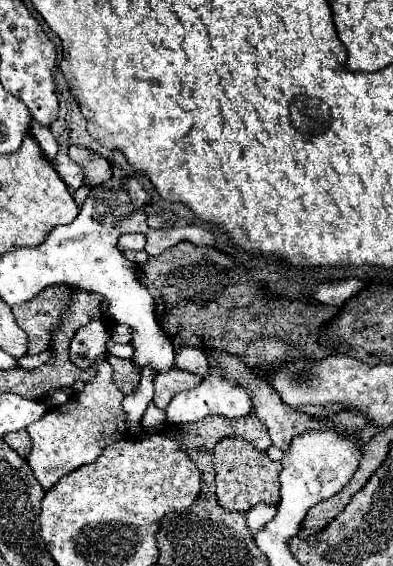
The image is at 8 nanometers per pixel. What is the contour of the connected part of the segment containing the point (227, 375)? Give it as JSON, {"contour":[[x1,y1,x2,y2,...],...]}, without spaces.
{"contour":[[218,351,218,355,214,355,214,357,220,359,220,361,216,361,216,363,220,363,220,365,216,365,216,367,218,367,218,371,222,371,224,379,226,379,226,381,232,381,232,383,236,383,236,385,240,383,240,387,244,387,244,389,250,393,254,415,268,427,272,445,280,447,282,451,288,451,288,445,292,443,294,435,302,435,302,433,306,433,306,431,318,431,318,429,322,429,322,431,334,429,334,431,340,431,340,435,352,435,354,431,358,431,358,427,364,427,364,423,366,423,366,419,364,419,362,415,356,415,356,413,352,413,352,411,340,411,340,413,334,413,334,415,330,415,330,417,312,417,312,415,306,415,306,413,298,411,298,409,292,409,290,405,286,405,286,403,280,399,278,391,272,387,272,383,268,383,268,379,262,379,262,377,254,375,252,369,248,369,244,363,240,363,242,359,238,359,236,355,228,355,228,353,224,353,224,351,222,351,222,355,220,355,220,351]]}

